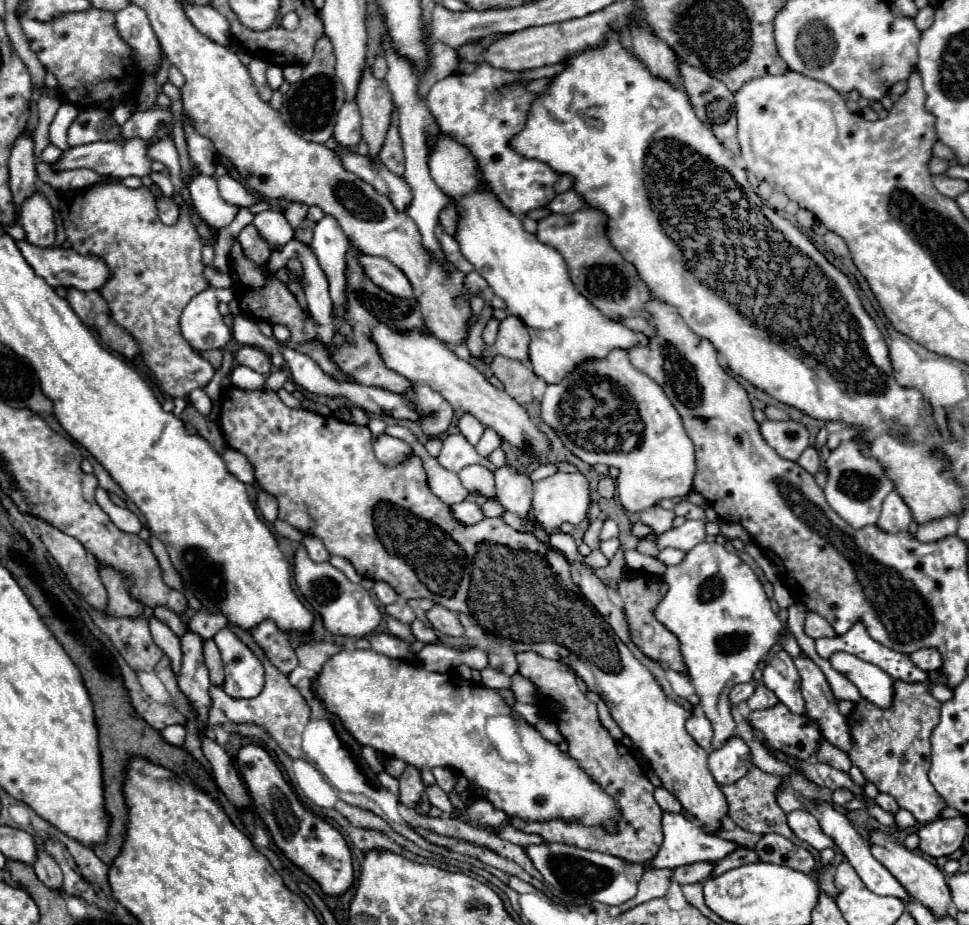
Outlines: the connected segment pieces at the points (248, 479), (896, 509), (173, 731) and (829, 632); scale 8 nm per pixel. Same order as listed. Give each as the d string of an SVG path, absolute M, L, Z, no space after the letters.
M227 448L222 457L226 462L228 472L232 476L236 476L244 484L252 484L254 482L254 468L252 468L252 464L248 462L248 458L245 455L232 448Z
M892 490L882 506L882 516L878 520L878 526L886 532L900 532L906 530L912 522L912 512L904 498L898 494L898 490Z
M168 726L162 730L164 734L164 740L172 746L184 746L184 736L186 736L186 730L184 726Z
M808 612L806 614L806 624L804 624L804 630L810 638L836 638L836 632L834 628L818 614L818 612Z

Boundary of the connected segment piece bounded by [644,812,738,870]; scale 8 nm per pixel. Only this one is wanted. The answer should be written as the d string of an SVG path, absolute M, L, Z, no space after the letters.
M664 812L662 830L664 830L662 848L654 856L652 866L650 866L650 862L644 864L646 870L650 870L650 868L670 868L672 870L672 868L678 868L678 866L684 866L684 864L694 864L694 862L716 862L716 860L726 858L728 854L732 854L738 848L736 842L728 842L728 840L724 840L716 834L706 832L702 826L692 824L684 814Z

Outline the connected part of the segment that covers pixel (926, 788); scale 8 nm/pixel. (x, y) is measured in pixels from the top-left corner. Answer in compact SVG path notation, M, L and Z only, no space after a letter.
M894 680L894 698L892 706L882 710L868 700L854 704L854 710L848 714L848 726L852 736L852 748L848 756L854 766L872 782L880 792L890 794L900 808L914 814L920 824L934 822L946 802L928 780L930 770L930 734L940 722L940 702L930 694L930 682L902 682Z

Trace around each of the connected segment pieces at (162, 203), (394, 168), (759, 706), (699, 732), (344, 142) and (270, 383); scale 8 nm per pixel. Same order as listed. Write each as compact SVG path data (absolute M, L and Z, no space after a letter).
M168 196L158 198L158 214L164 224L176 224L178 220L178 206Z
M390 126L386 140L378 152L378 160L396 176L404 174L404 152L402 152L402 140L398 134L398 126Z
M764 684L756 686L756 692L752 694L752 698L748 700L750 710L764 710L764 708L772 708L776 706L780 700L776 698L776 694L768 688L764 688Z
M696 710L694 716L686 722L686 730L696 740L698 746L702 746L708 752L712 750L712 746L710 746L710 742L712 742L712 724L700 710Z
M344 102L344 106L338 112L338 122L334 128L334 138L344 148L354 148L360 142L360 110L358 104Z
M274 370L274 372L268 376L264 388L266 388L268 392L278 392L278 390L284 386L286 380L288 380L288 374L286 374L284 370Z

